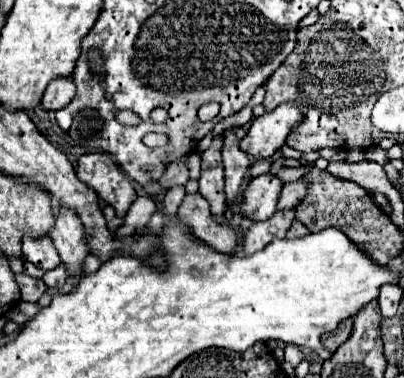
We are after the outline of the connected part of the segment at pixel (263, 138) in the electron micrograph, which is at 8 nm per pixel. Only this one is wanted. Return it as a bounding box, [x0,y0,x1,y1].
[241,102,303,158]

